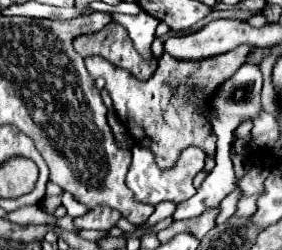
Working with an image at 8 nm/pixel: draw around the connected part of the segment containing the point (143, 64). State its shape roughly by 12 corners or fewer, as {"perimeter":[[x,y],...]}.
{"perimeter":[[109,23],[73,45],[83,59],[103,57],[141,81],[157,59],[137,53],[127,29]]}

